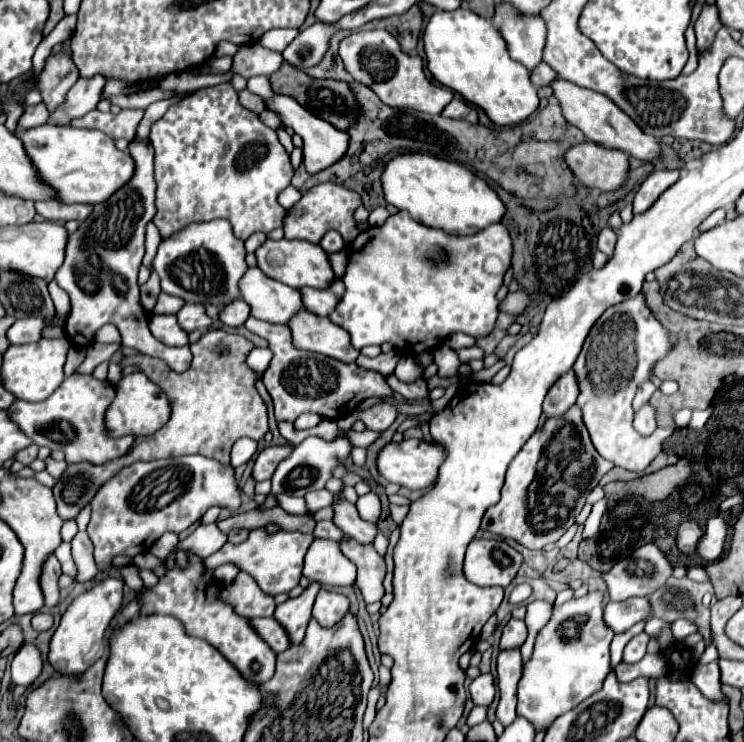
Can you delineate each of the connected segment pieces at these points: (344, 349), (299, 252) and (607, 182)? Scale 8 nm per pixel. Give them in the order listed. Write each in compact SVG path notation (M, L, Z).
M304 310L288 326L292 330L296 348L300 350L318 352L346 364L356 362L356 358L360 356L360 352L352 346L348 332L344 332L344 328L340 328L338 324L332 324L330 318L320 318Z
M286 238L266 240L256 250L256 258L258 258L258 268L266 276L270 276L270 278L274 278L290 288L296 288L296 290L306 288L306 286L324 290L324 288L330 288L330 284L334 282L332 264L330 264L328 254L324 252L324 248L320 244L312 244L312 242L304 242L304 240L302 242L300 240L286 240Z
M584 142L570 148L564 156L574 176L578 176L586 188L614 192L620 190L628 180L630 162L624 152L608 152L606 148L596 148L592 142Z

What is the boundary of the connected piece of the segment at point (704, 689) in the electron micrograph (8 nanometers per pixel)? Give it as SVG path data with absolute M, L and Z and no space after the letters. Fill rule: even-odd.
M710 662L710 664L700 664L692 670L692 682L700 688L700 692L712 700L712 696L724 696L720 690L720 670L718 670L718 662Z

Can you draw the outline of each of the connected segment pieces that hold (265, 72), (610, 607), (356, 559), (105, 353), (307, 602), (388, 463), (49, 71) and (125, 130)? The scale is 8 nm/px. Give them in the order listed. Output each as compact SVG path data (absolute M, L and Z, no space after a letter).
M248 44L248 46L240 46L238 54L234 56L234 64L232 68L222 74L224 82L230 82L234 74L244 76L246 80L252 76L272 76L276 72L276 68L280 68L284 62L284 58L278 52L266 50L260 44Z
M628 598L624 602L608 602L604 608L604 622L616 632L624 632L632 628L640 620L648 620L652 616L652 608L648 598Z
M352 538L346 542L340 542L342 552L346 558L350 558L358 568L356 584L366 600L366 604L380 602L384 596L384 576L386 576L386 564L384 558L374 550L374 546L362 546L356 544Z
M94 342L86 349L84 364L76 370L76 374L92 374L92 370L100 364L110 360L110 356L120 348L121 344L101 344Z
M310 582L308 588L304 588L304 592L298 598L290 598L284 604L276 606L274 618L284 624L284 628L288 628L288 634L292 636L292 644L300 644L300 640L304 638L306 626L312 618L312 604L314 598L320 590L320 582Z
M402 440L400 444L390 442L378 454L378 470L388 482L396 482L410 490L424 490L436 484L438 470L444 464L444 460L446 460L446 450L442 444L424 442L424 440Z
M68 54L48 56L46 66L38 78L38 90L48 110L56 108L64 100L66 90L72 88L72 80L78 80L78 70Z
M94 110L94 112L88 112L86 116L82 116L80 120L74 120L72 126L100 130L106 136L110 136L112 140L118 140L118 138L134 140L136 128L138 128L142 116L144 116L144 110L122 110L120 114L110 114L110 112L102 114L98 110Z

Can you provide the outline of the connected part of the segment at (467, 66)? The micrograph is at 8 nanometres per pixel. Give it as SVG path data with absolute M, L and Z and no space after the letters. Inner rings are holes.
M438 10L424 30L424 52L432 76L450 90L456 90L466 102L478 106L496 126L514 126L524 122L538 108L538 94L530 82L530 72L516 64L496 26L476 16L472 10Z

